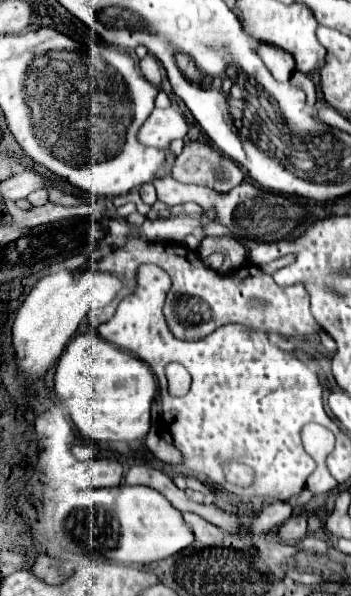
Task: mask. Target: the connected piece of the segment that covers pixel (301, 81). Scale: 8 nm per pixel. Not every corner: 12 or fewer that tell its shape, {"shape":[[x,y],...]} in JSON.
{"shape":[[295,71],[291,83],[307,93],[307,105],[315,105],[315,85],[309,75]]}

